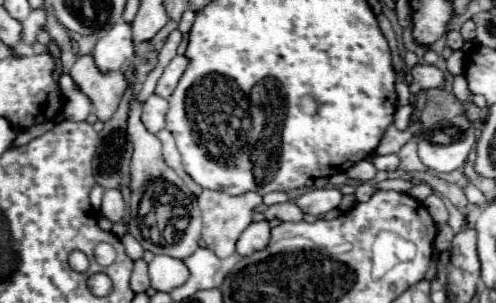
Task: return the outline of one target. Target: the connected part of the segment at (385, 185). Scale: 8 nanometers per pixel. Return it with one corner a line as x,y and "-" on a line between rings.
384,180
384,182
378,182
376,188
382,188
382,190
396,190
396,192
408,192
414,184
408,182
408,180

